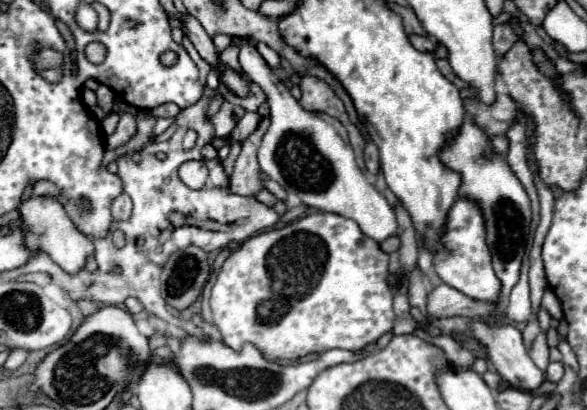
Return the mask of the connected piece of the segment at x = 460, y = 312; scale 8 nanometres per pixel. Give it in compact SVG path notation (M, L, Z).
M448 284L436 286L428 294L426 312L432 318L448 318L448 316L492 316L496 310L496 304L488 302L476 302L456 288Z

